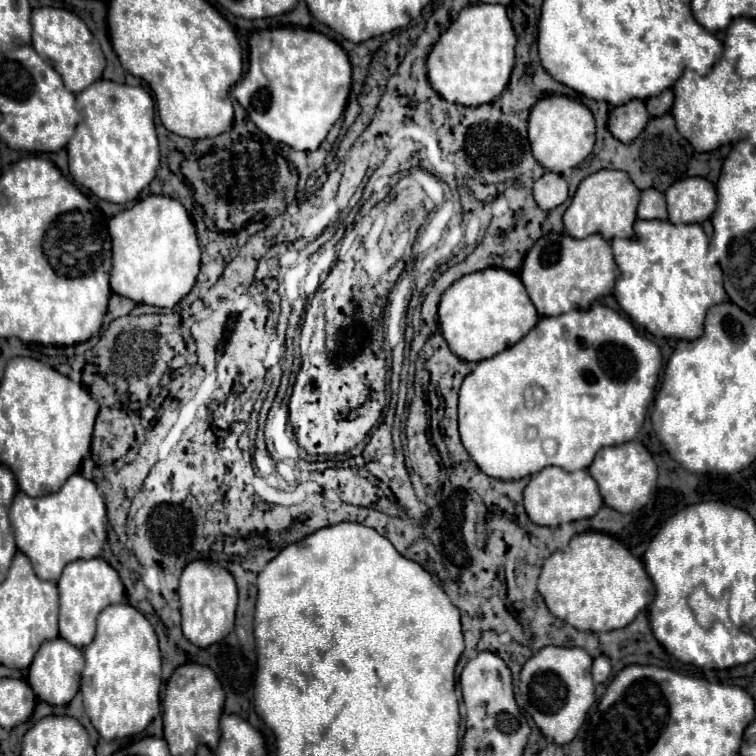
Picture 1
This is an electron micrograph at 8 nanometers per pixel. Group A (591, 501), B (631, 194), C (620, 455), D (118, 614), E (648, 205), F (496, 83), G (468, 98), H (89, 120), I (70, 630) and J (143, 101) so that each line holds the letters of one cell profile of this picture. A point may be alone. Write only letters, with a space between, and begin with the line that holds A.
A
B
C
D
E
F G
H J
I

